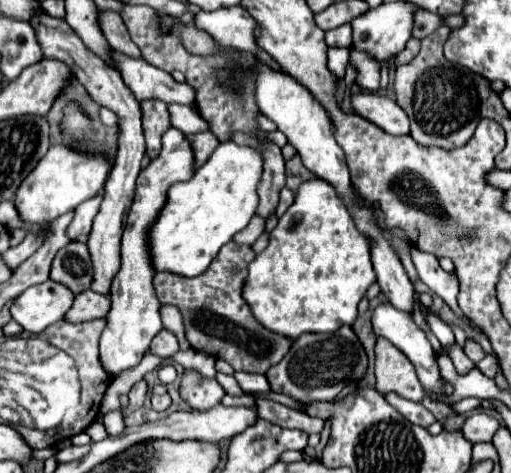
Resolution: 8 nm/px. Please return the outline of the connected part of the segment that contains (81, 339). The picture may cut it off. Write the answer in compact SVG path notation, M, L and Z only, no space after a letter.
M94 320L94 322L82 322L82 324L70 324L70 322L56 322L56 324L50 324L44 334L46 334L46 340L50 344L54 344L56 348L64 350L68 356L72 356L72 360L76 362L76 368L78 368L78 376L80 376L80 384L82 384L82 396L80 396L80 408L76 410L70 410L66 414L66 418L60 422L60 426L52 428L52 430L38 430L34 434L34 442L26 442L30 448L48 448L48 446L54 446L58 444L60 440L66 440L66 438L72 438L74 434L78 432L84 432L98 416L98 410L100 410L100 402L102 402L102 396L110 384L110 374L106 370L102 370L102 364L100 364L100 358L98 358L98 340L100 340L100 334L102 334L102 328L104 328L104 320Z

